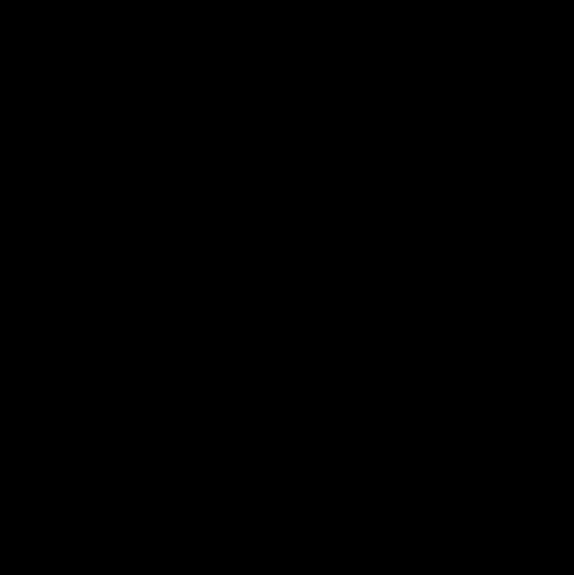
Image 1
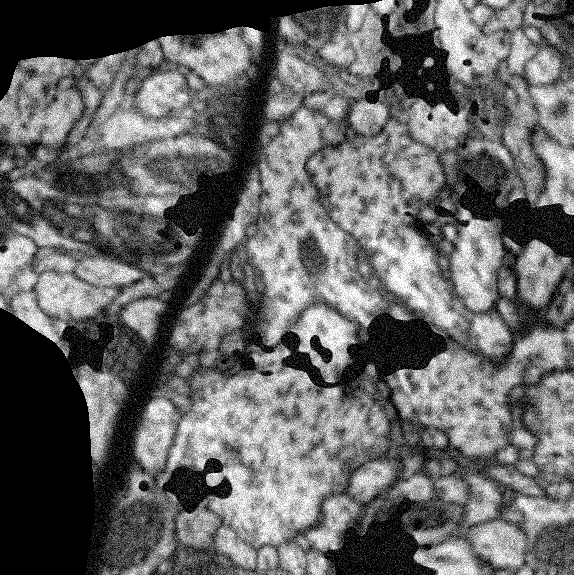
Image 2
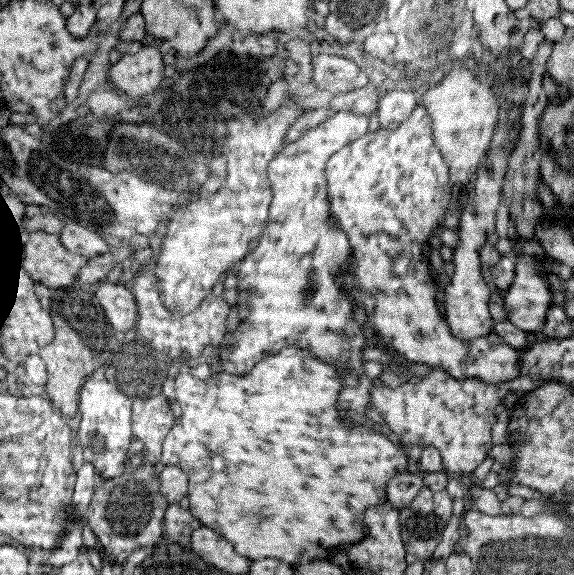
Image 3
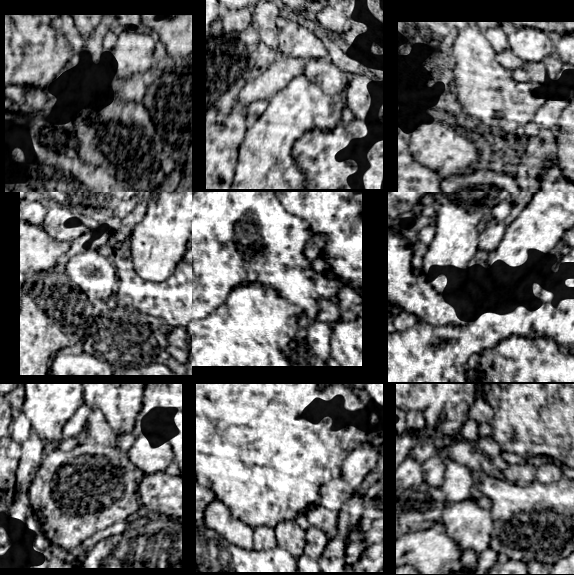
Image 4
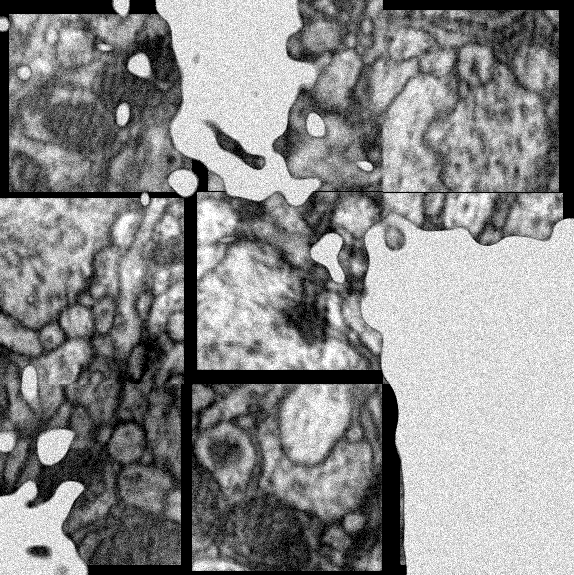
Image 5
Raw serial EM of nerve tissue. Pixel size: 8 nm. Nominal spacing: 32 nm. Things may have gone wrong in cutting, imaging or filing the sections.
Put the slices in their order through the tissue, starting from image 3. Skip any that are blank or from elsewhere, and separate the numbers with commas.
3, 2, 4, 5

